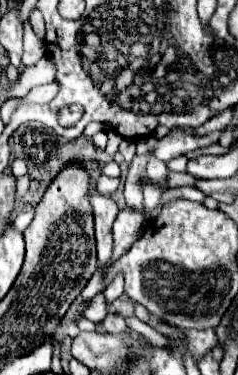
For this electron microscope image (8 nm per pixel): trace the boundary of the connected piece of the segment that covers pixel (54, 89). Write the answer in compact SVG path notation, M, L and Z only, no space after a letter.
M53 81L53 83L47 83L47 85L33 87L33 89L31 89L25 97L21 97L19 101L21 101L21 103L49 103L57 93L59 93L59 83Z

